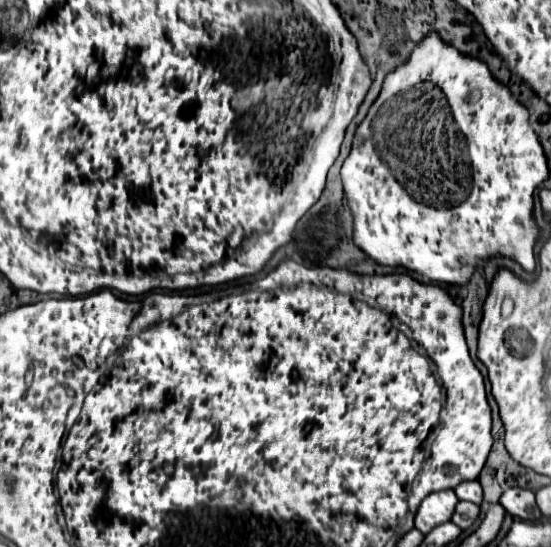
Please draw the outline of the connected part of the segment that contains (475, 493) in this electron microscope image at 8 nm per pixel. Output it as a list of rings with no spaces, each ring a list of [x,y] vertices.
[[[477,480],[459,484],[455,488],[455,494],[457,494],[459,500],[469,500],[473,504],[481,504],[481,500],[483,500],[483,490],[481,490],[481,484]]]

